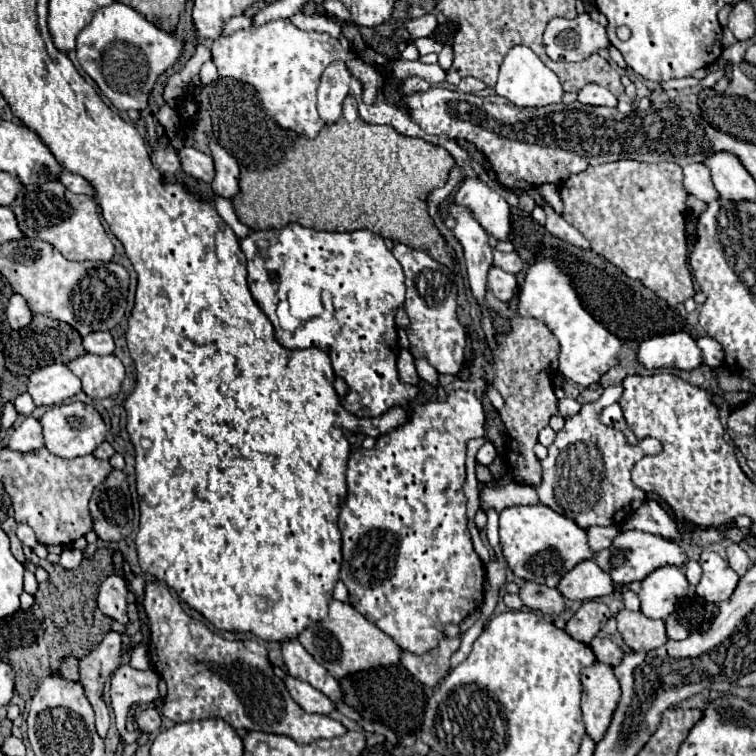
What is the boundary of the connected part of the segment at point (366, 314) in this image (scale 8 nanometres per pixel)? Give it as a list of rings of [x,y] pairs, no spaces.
[[[288,224],[280,230],[260,230],[252,232],[240,240],[242,252],[248,260],[248,286],[258,302],[260,310],[268,316],[272,324],[276,324],[276,306],[280,302],[278,288],[280,288],[280,272],[286,272],[288,266],[284,264],[310,264],[310,288],[312,292],[320,294],[324,304],[322,308],[332,308],[332,318],[322,320],[320,316],[310,318],[310,330],[302,342],[292,342],[294,334],[284,334],[276,328],[276,340],[286,348],[320,348],[324,350],[330,360],[334,372],[344,378],[348,384],[348,394],[340,400],[342,406],[358,418],[372,418],[384,414],[392,406],[406,406],[410,400],[416,398],[418,388],[402,384],[396,372],[396,356],[398,356],[398,330],[394,320],[394,310],[404,306],[406,302],[406,288],[404,288],[404,274],[398,260],[386,248],[384,240],[370,232],[370,230],[354,230],[354,232],[318,232],[304,228],[300,224]]]

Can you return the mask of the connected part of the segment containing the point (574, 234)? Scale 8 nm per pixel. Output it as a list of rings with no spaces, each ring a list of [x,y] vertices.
[[[542,204],[542,208],[544,208],[544,212],[546,212],[546,224],[544,224],[544,228],[546,228],[550,234],[566,240],[568,244],[574,244],[574,246],[580,246],[580,248],[590,248],[588,240],[586,240],[578,230],[574,230],[568,222],[564,222],[564,218],[558,216],[548,204]]]

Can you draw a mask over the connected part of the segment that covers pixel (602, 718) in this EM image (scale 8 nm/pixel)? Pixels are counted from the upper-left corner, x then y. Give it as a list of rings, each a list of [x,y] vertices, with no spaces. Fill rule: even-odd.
[[[594,662],[582,670],[582,714],[586,734],[602,740],[620,700],[620,684],[610,664]]]

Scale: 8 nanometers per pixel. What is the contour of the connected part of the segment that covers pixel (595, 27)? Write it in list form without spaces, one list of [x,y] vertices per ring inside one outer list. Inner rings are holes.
[[[580,14],[572,20],[554,18],[544,32],[544,48],[552,60],[580,62],[608,46],[606,28],[588,14]]]

